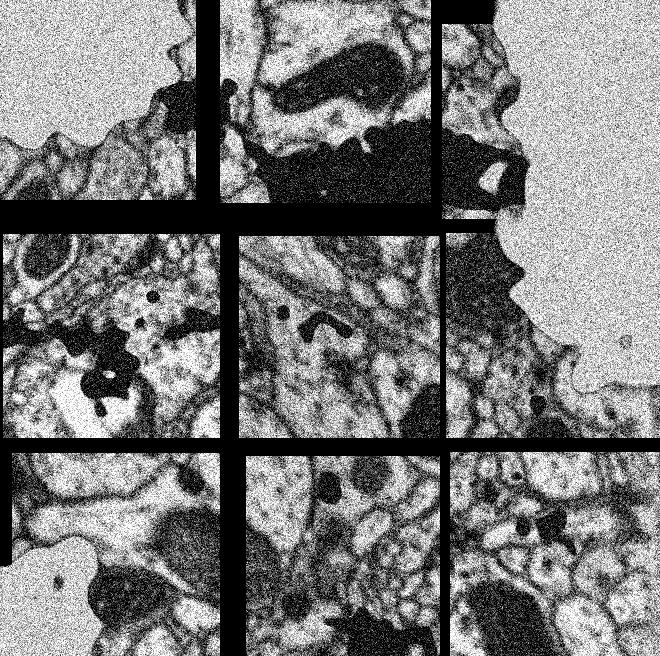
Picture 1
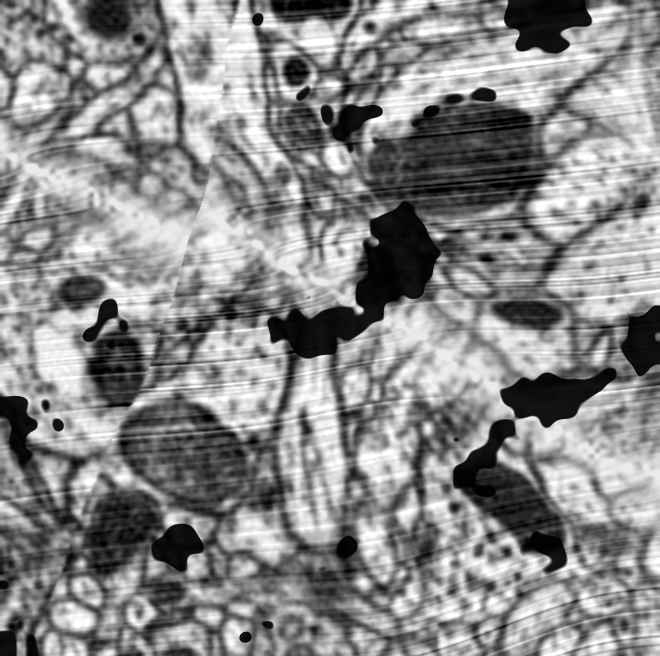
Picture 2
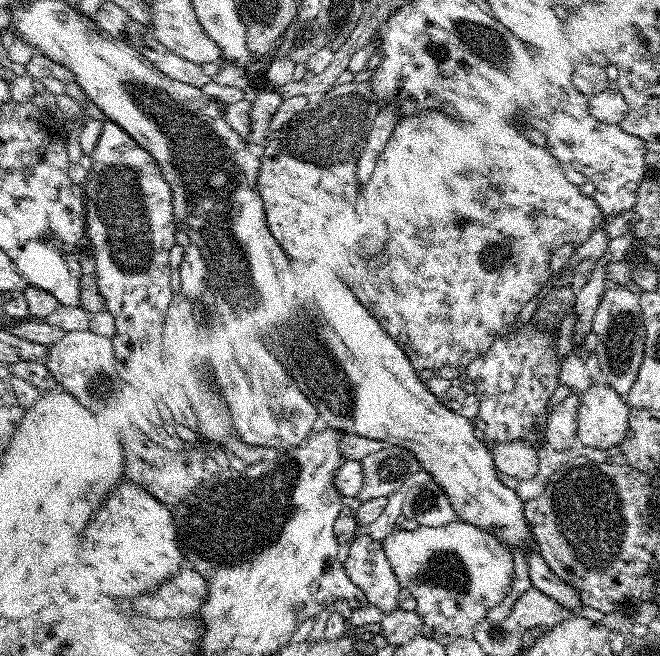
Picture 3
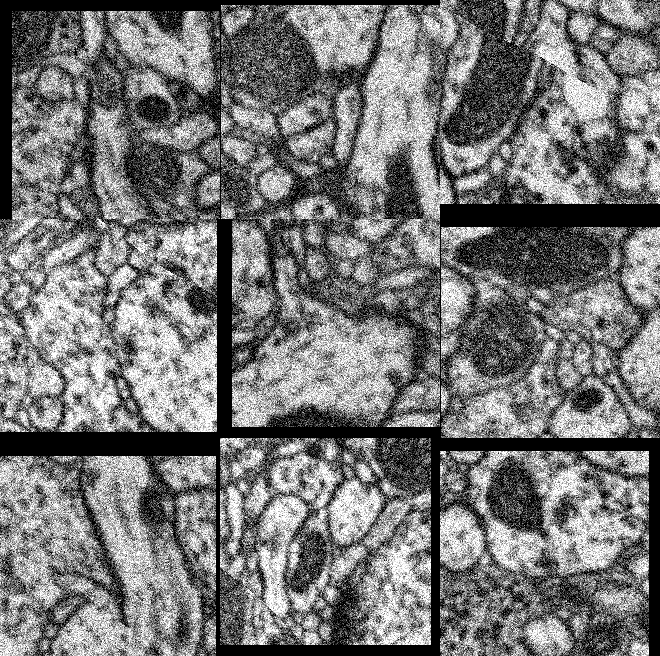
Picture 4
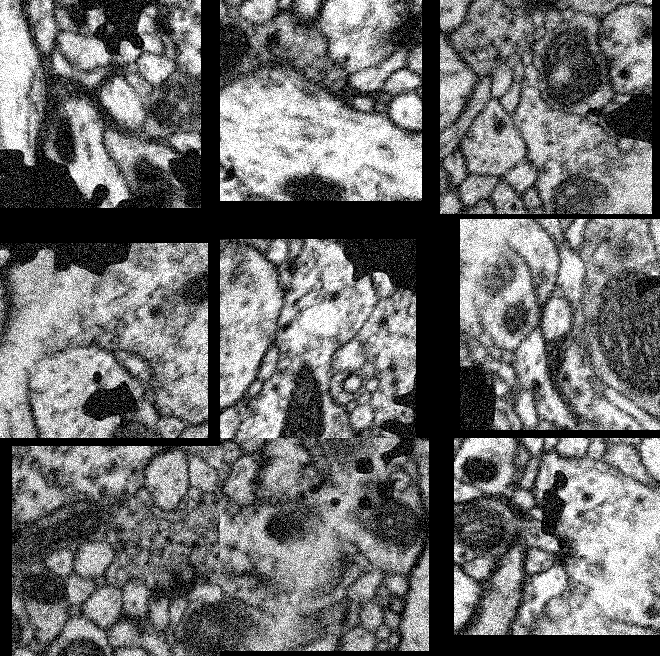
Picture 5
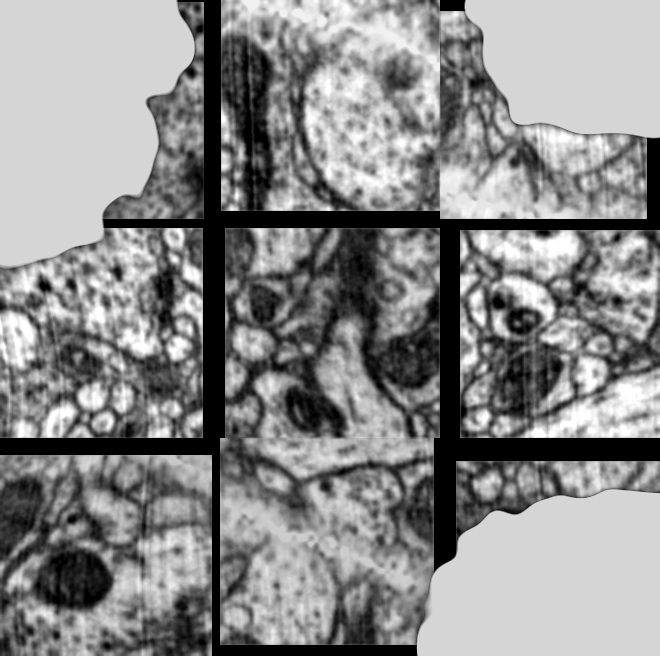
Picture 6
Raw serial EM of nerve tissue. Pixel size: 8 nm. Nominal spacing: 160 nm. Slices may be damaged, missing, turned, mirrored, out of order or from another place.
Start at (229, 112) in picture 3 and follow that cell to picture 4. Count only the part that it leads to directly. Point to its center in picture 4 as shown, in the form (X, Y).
(347, 101)

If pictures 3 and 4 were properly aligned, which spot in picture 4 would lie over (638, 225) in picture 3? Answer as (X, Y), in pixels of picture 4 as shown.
(80, 247)

